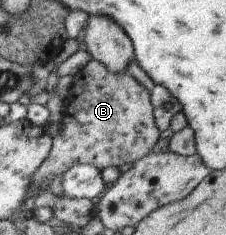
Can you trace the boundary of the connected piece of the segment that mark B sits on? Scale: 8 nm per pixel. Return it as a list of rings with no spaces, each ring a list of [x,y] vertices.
[[[92,59],[78,73],[65,105],[66,111],[62,116],[61,123],[62,131],[54,137],[53,151],[49,159],[41,166],[41,170],[33,178],[29,193],[32,193],[38,186],[40,190],[48,190],[48,183],[54,179],[54,175],[59,175],[63,179],[63,176],[78,164],[96,165],[102,170],[108,166],[118,168],[125,163],[132,163],[137,159],[146,157],[154,149],[154,145],[160,141],[160,129],[158,129],[156,119],[154,119],[154,107],[152,107],[150,91],[144,85],[135,81],[130,73],[113,75],[100,60]]]

